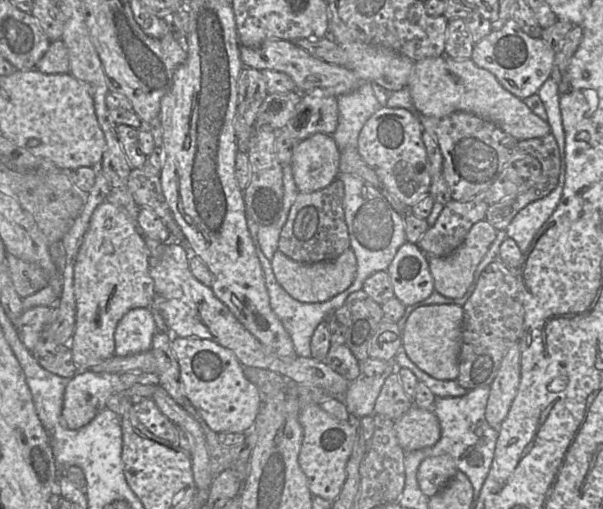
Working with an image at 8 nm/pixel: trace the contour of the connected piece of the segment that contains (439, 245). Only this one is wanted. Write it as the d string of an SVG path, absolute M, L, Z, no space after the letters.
M454 112L442 118L418 114L418 119L422 128L437 141L443 157L442 176L453 199L416 243L427 256L444 257L451 254L462 245L472 226L481 220L490 223L497 231L505 230L520 210L557 188L561 156L551 133L542 138L518 140L494 123L467 112Z

